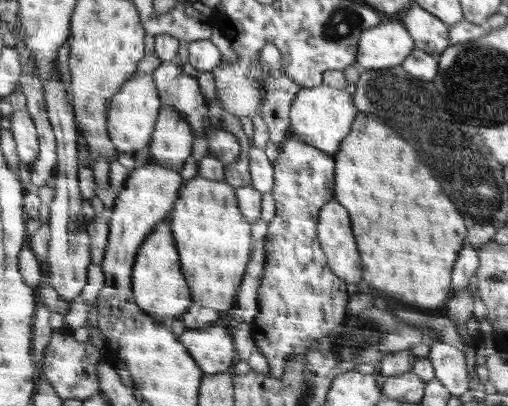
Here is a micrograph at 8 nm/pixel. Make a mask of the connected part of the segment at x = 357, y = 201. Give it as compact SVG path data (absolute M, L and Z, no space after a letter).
M365 113L356 117L356 125L352 125L350 135L343 141L339 151L334 153L335 199L344 201L344 205L348 205L348 213L352 213L352 229L356 229L360 253L364 253L364 281L376 289L396 295L406 303L434 310L444 305L448 295L453 293L450 291L450 275L452 267L455 267L454 261L463 248L468 221L464 221L460 205L456 205L452 197L450 201L438 199L440 189L444 191L444 181L440 181L436 173L432 173L434 177L430 175L432 165L416 165L418 155L406 141L387 122L378 117Z

